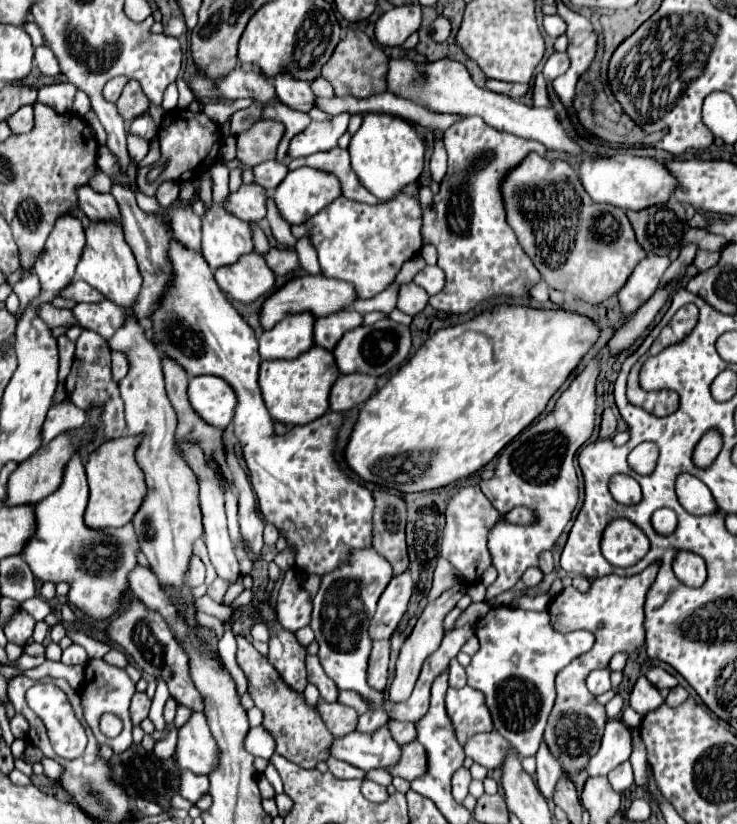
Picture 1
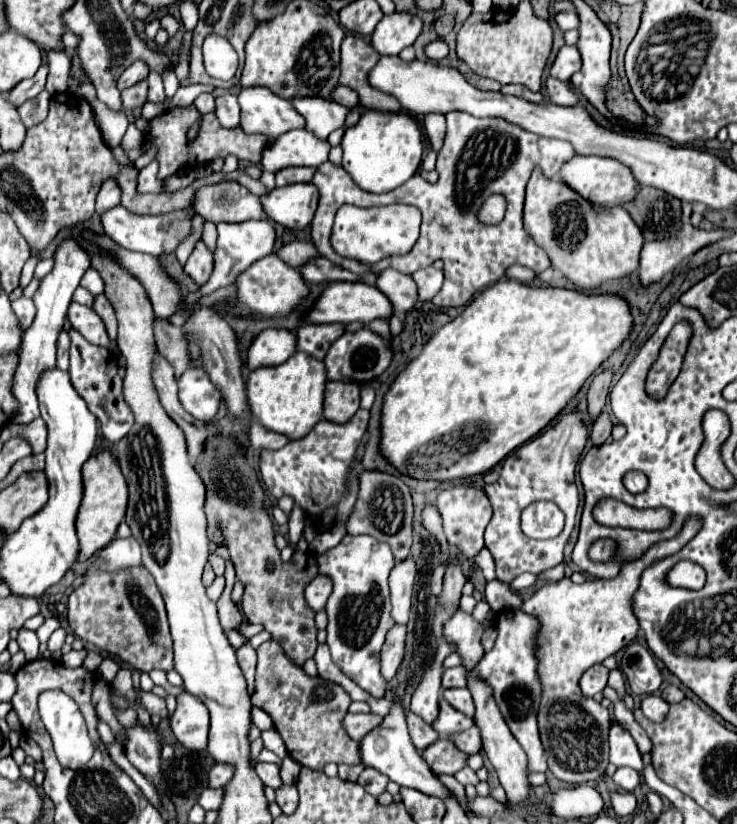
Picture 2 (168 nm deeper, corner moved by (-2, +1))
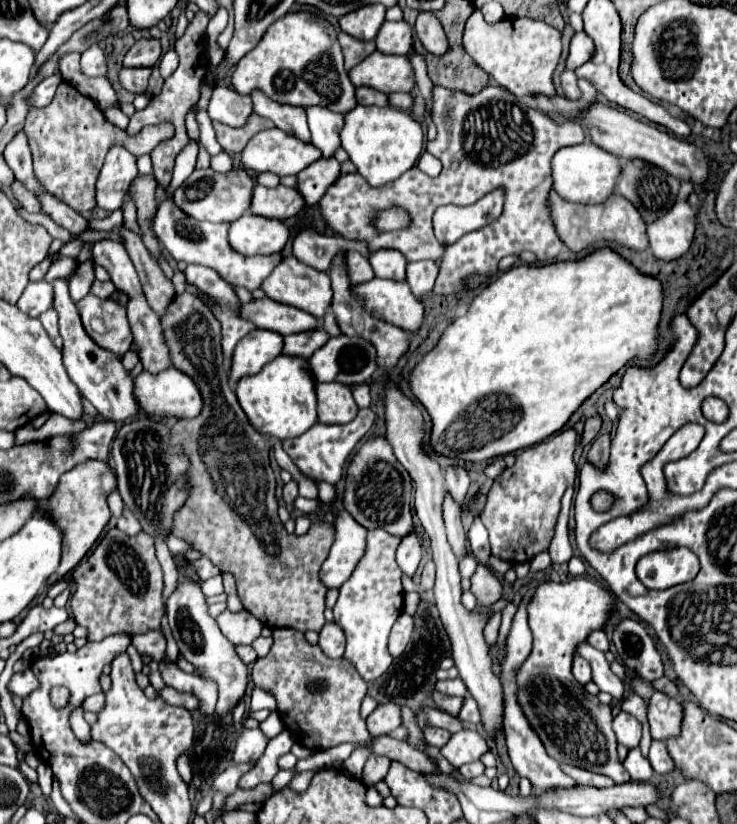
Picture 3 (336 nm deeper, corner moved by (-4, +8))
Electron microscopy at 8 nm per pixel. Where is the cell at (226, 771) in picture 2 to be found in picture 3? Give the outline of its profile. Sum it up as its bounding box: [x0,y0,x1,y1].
[233,728,269,762]

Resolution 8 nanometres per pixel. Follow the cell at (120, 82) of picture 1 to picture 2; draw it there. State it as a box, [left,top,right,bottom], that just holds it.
[117,61,149,91]

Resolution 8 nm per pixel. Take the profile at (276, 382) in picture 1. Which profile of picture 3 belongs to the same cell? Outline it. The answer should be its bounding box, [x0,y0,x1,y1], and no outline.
[235,356,317,440]

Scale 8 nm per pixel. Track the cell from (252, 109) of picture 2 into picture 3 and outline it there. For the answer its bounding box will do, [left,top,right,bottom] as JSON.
[251,90,311,142]

